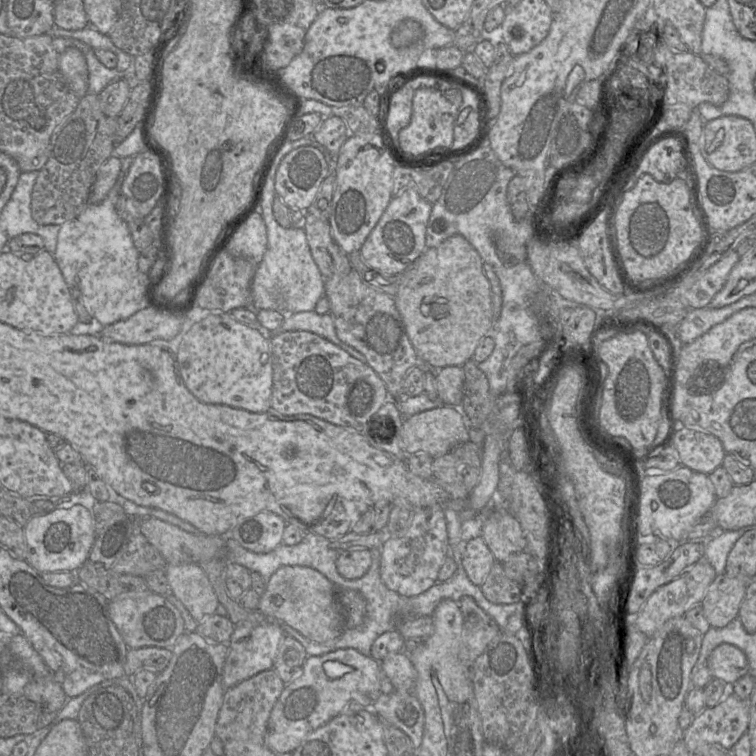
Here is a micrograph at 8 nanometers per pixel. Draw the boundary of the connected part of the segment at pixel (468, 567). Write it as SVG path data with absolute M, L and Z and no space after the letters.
M482 536L470 539L466 544L463 557L463 567L469 580L481 586L488 577L495 557Z

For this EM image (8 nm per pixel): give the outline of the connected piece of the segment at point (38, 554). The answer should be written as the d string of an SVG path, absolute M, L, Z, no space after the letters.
M82 505L34 516L23 528L27 543L24 561L40 573L77 571L86 562L96 537L93 515Z

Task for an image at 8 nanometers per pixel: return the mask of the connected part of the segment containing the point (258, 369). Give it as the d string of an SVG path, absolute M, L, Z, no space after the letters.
M230 314L209 315L194 323L180 342L177 360L185 386L199 401L224 404L254 413L265 413L271 409L273 365L270 340L259 331L236 321Z

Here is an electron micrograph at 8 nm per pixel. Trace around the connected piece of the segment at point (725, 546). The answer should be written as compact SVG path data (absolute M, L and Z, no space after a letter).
M749 526L732 531L719 531L704 543L703 559L709 562L717 575L725 574L726 561L729 552L736 541L748 530Z

